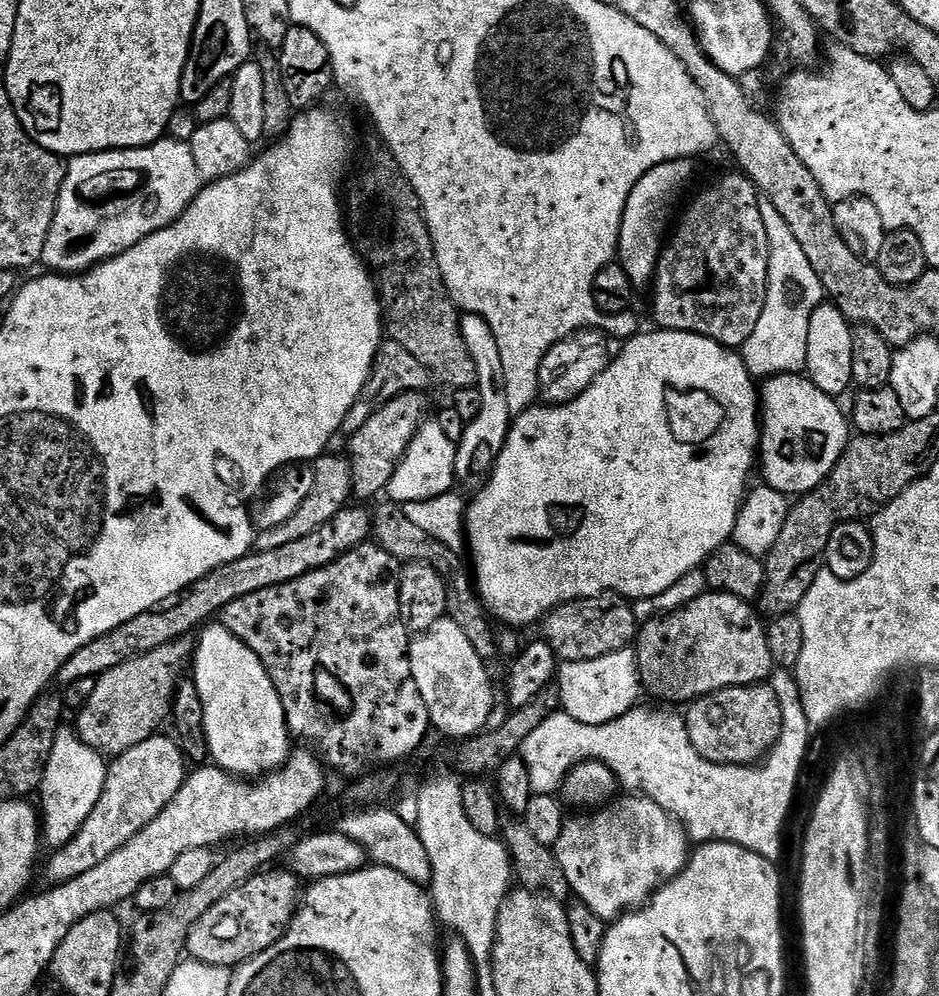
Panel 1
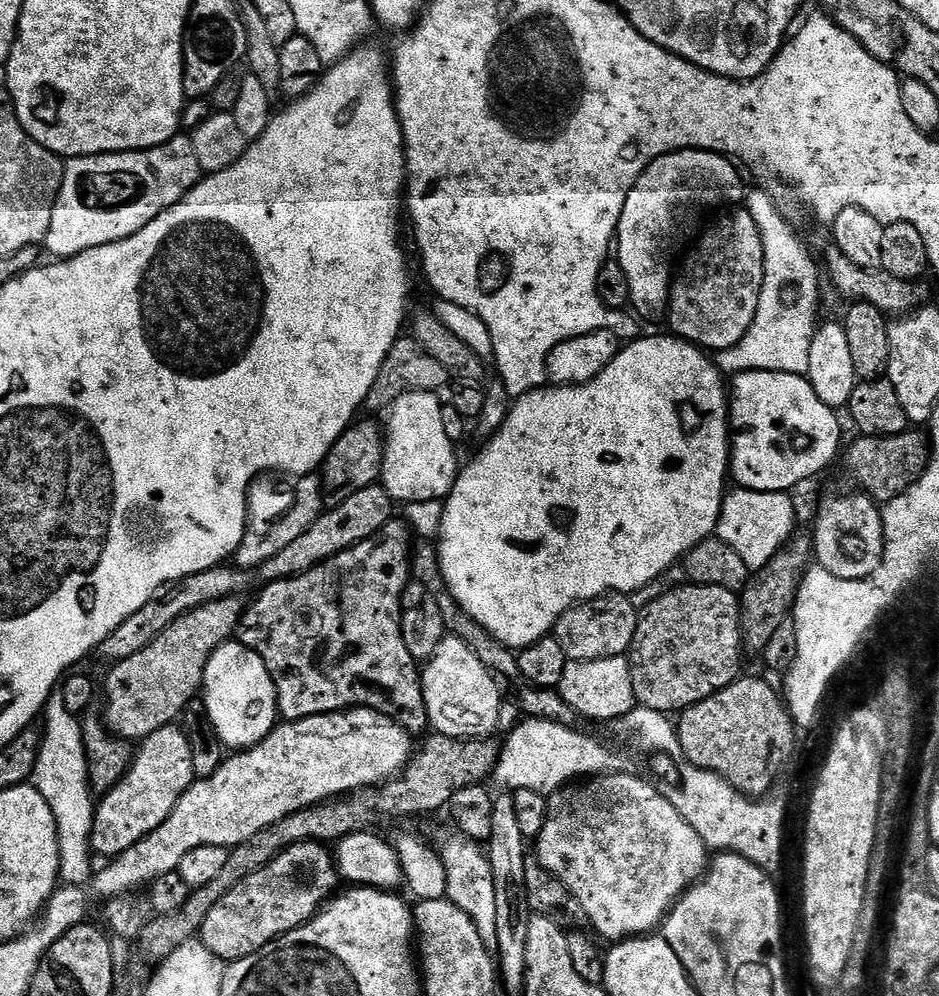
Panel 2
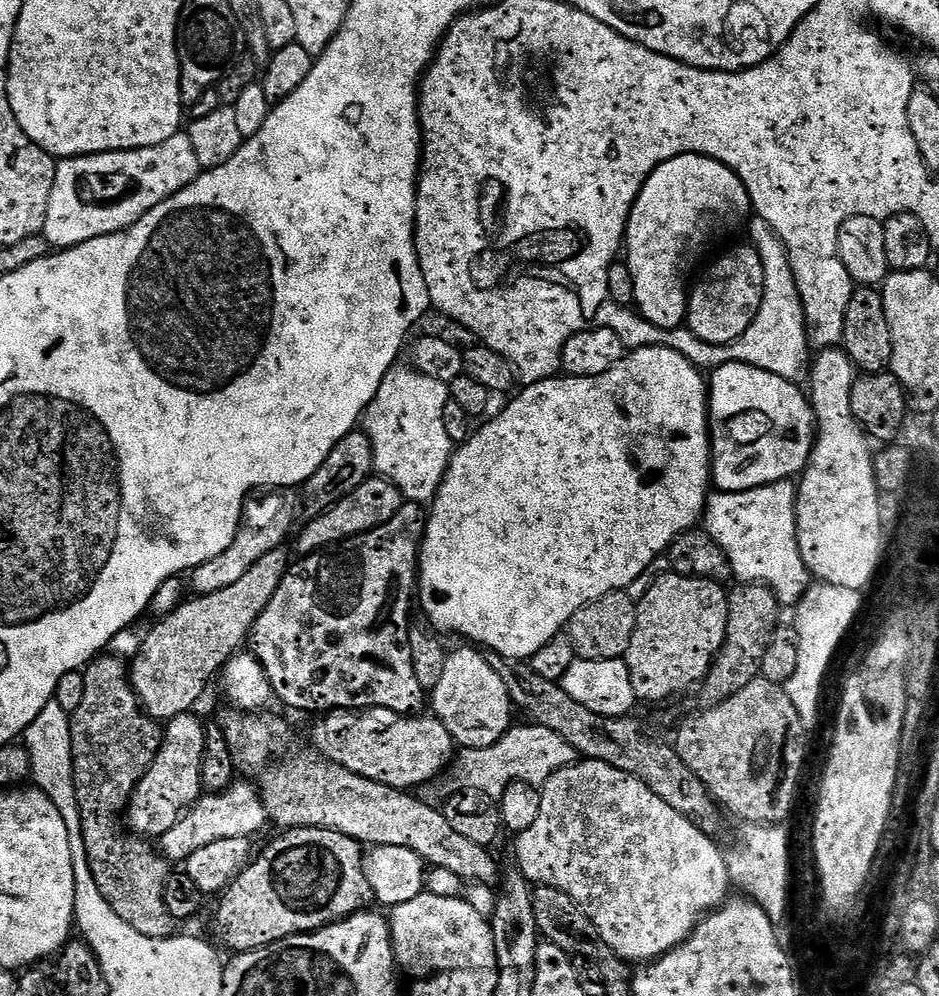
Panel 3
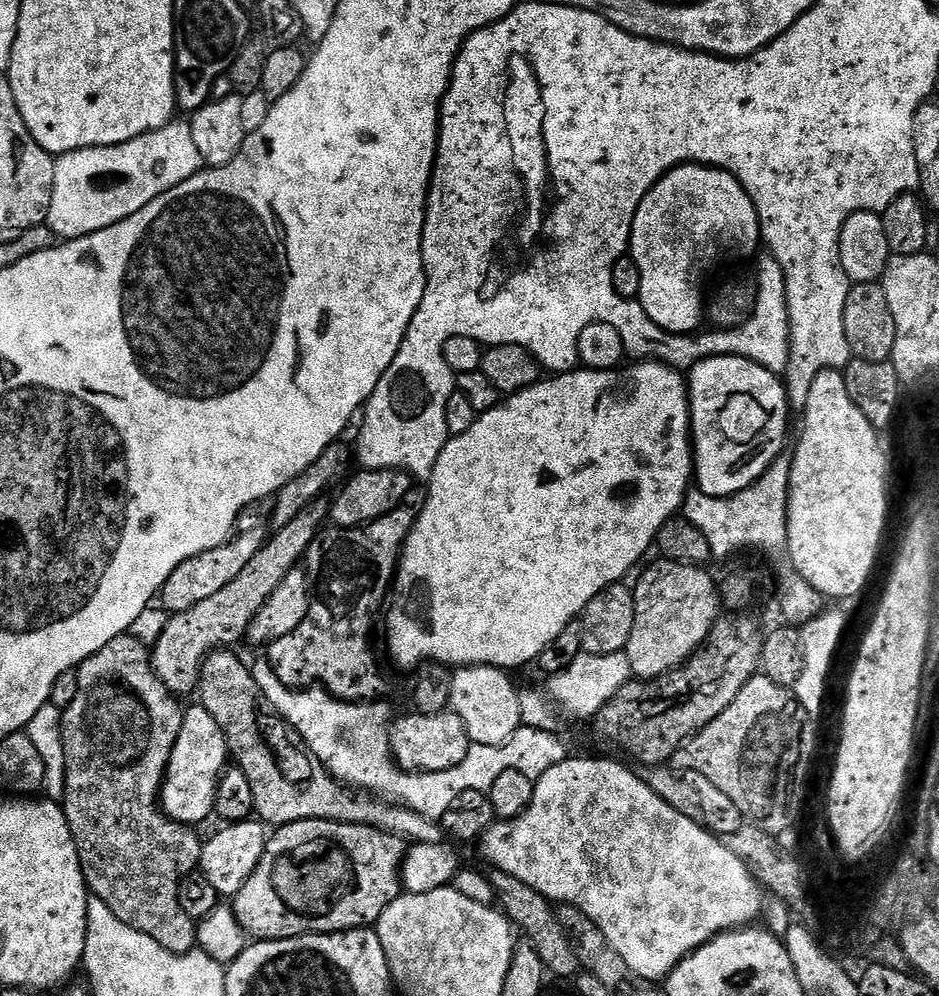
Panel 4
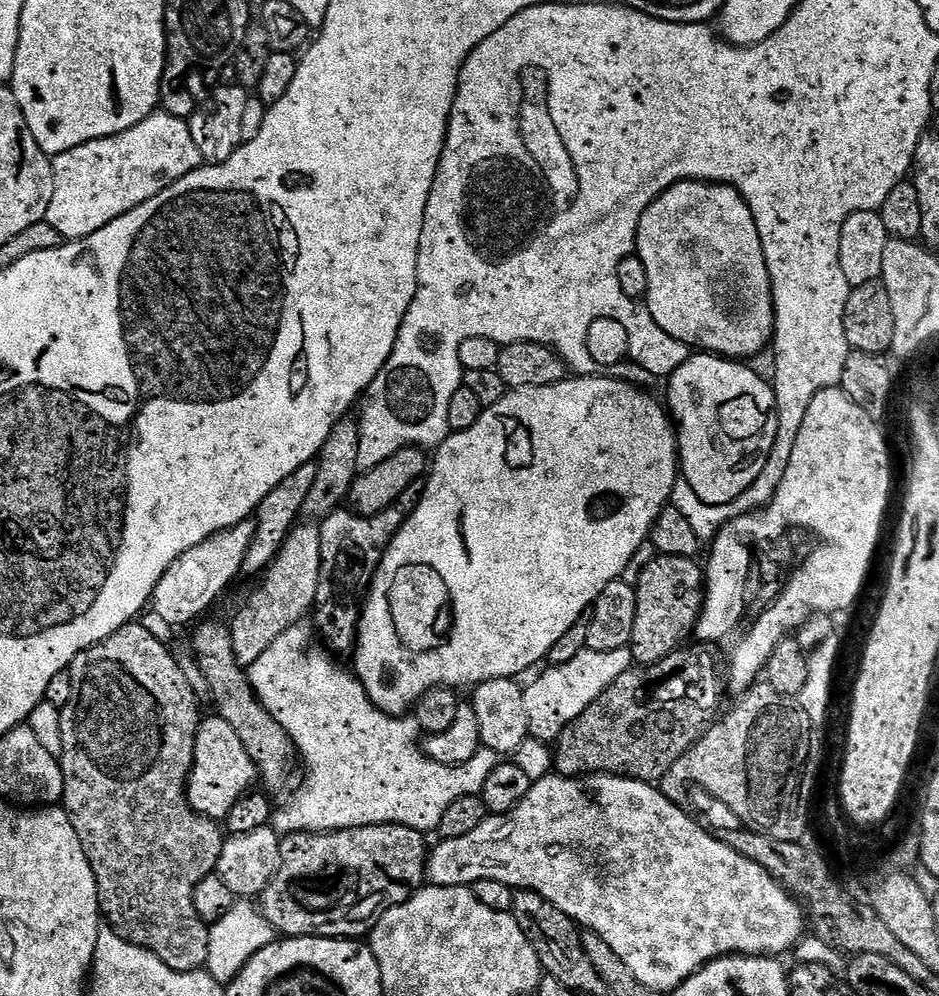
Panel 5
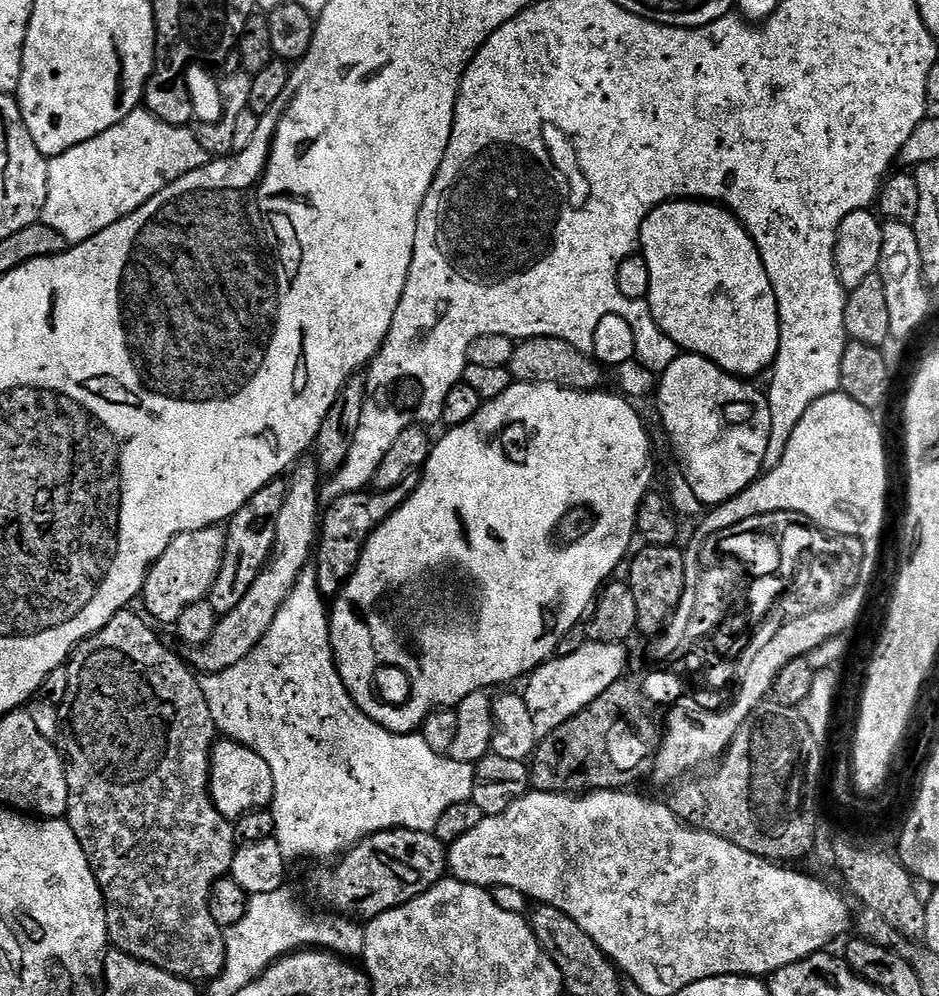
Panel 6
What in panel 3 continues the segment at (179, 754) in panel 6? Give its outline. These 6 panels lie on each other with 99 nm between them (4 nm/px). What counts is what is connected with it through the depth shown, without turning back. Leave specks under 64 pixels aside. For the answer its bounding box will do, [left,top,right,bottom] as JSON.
[71,655,178,938]

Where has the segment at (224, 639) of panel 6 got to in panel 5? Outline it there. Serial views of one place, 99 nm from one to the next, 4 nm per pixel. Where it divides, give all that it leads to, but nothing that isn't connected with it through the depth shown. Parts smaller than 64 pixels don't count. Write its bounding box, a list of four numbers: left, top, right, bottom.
[230,522,322,666]

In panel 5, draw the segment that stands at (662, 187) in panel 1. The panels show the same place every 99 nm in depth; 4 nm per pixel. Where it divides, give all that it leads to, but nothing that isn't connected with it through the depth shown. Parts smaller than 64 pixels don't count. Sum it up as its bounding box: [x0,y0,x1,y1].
[636,180,776,360]

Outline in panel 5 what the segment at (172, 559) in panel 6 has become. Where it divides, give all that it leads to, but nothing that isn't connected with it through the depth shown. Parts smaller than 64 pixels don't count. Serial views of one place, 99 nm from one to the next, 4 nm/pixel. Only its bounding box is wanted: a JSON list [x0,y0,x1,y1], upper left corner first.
[150,518,255,625]

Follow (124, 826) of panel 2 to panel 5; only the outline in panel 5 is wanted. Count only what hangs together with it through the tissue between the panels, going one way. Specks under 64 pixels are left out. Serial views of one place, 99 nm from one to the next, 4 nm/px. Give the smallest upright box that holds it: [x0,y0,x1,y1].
[188,714,258,822]

